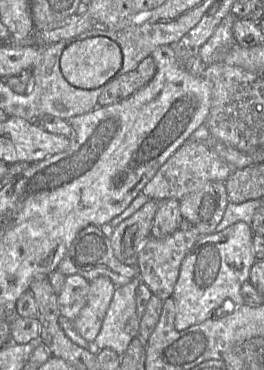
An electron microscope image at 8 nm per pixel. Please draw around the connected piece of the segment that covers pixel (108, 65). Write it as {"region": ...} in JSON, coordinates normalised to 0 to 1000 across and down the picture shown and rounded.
{"region":[[[394,97],[273,116],[227,157],[246,214],[307,241],[360,241],[424,219],[462,178],[451,122]]]}

